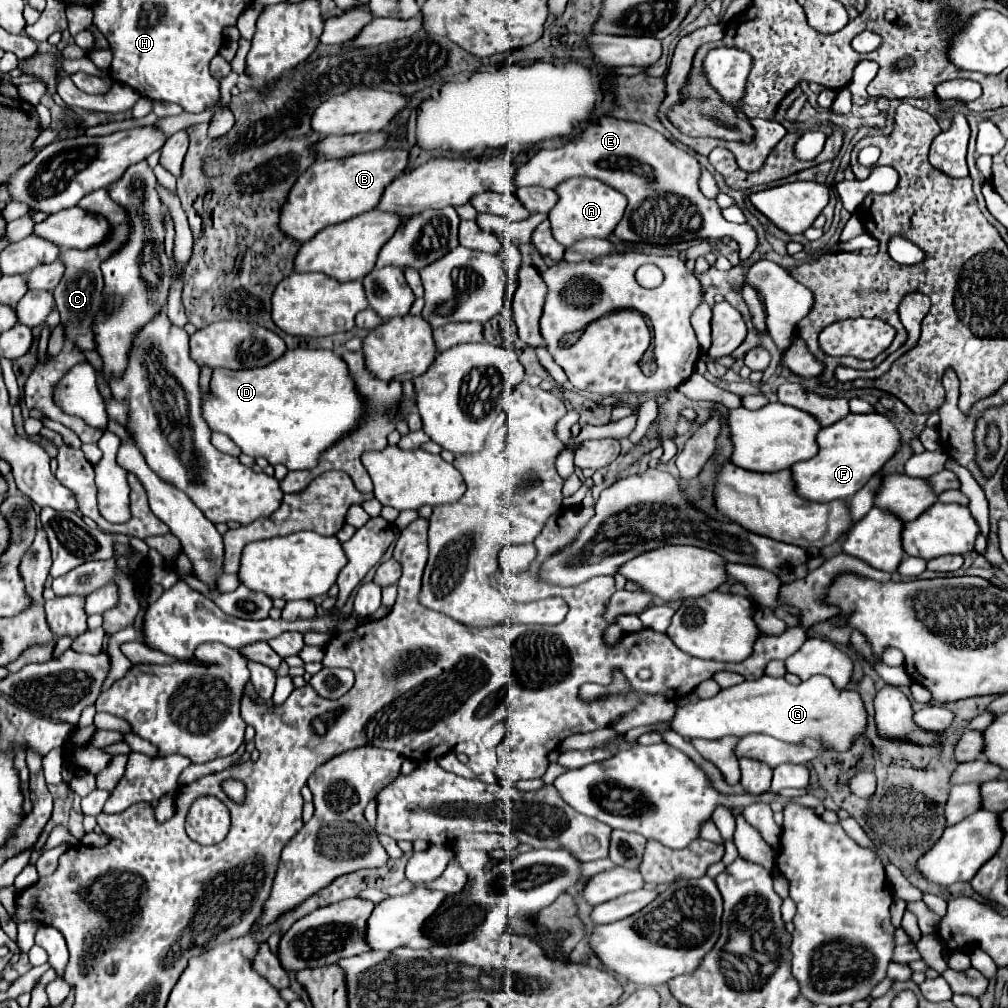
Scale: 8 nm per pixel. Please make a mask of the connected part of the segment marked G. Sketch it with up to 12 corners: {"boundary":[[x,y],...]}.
{"boundary":[[823,675],[761,677],[677,705],[681,737],[767,733],[847,751],[865,731],[855,691]]}

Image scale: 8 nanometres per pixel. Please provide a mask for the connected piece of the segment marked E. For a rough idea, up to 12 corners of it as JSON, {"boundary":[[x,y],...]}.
{"boundary":[[601,117],[517,185],[593,177],[629,199],[615,237],[671,245],[751,225],[699,191],[701,165],[643,123]]}

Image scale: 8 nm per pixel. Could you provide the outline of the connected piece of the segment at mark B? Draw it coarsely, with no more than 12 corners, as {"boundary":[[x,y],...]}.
{"boundary":[[409,151],[309,167],[281,211],[301,243],[381,201]]}

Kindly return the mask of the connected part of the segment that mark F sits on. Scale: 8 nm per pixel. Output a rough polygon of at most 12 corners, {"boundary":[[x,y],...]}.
{"boundary":[[881,413],[823,427],[791,467],[809,501],[853,497],[901,449]]}

